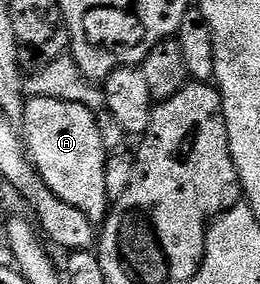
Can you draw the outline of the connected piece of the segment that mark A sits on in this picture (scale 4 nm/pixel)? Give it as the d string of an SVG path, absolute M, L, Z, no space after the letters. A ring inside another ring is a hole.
M27 98L20 131L24 136L30 159L34 162L40 177L44 177L48 189L52 189L52 193L56 193L56 197L60 197L60 201L64 201L72 209L80 209L80 213L84 213L84 217L91 219L95 225L101 224L107 218L112 201L104 185L108 152L104 149L104 141L100 141L97 114L89 111L84 105L76 105L72 101Z

